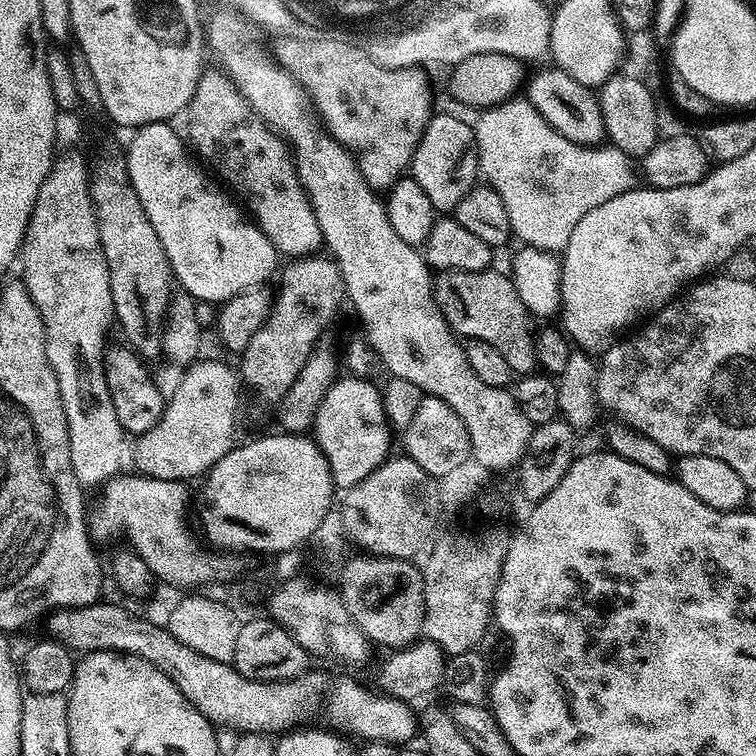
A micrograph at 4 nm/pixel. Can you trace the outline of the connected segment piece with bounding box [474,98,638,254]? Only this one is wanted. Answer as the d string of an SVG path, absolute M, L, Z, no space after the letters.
M509 98L503 104L483 109L477 115L480 117L474 120L476 157L480 160L478 172L483 179L484 176L488 179L485 181L502 198L515 239L522 240L520 242L525 245L556 254L568 247L570 234L574 234L574 226L578 226L578 222L582 222L582 218L590 214L590 210L637 187L638 168L637 165L636 168L632 165L635 164L633 157L617 148L581 146L570 142L570 138L566 138L546 122L546 118L534 107L531 100L516 99Z

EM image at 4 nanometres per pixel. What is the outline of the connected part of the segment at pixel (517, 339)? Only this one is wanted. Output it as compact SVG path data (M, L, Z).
M492 271L445 272L437 275L434 280L436 304L457 337L490 342L490 346L497 348L502 358L510 362L513 373L535 373L538 368L536 341L528 308L519 297L513 277Z

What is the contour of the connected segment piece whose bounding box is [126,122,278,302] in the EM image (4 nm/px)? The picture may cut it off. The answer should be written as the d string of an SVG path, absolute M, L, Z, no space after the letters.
M168 122L143 125L135 129L133 136L136 137L127 142L126 149L132 188L141 200L142 210L145 211L150 226L161 240L161 246L171 264L175 279L177 281L180 279L185 290L197 296L194 297L197 301L223 302L231 296L238 295L239 292L247 292L267 285L269 283L267 280L271 278L272 271L276 268L276 259L278 259L276 247L255 222L239 207L236 209L232 205L233 197L224 196L225 189L207 171L204 173L195 159L192 161L188 157L189 149L185 141L182 136L180 141L179 134L171 128L172 126Z

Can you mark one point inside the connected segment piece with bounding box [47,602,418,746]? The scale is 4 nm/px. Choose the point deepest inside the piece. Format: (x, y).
(223, 696)

